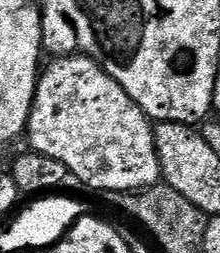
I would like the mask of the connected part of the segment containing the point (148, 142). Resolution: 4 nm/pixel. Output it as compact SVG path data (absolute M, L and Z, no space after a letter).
M59 55L51 62L46 62L45 68L40 72L39 81L35 85L35 98L31 104L31 114L27 120L25 130L26 136L31 136L30 148L41 155L49 155L49 159L57 159L61 163L65 163L68 174L72 178L75 177L83 185L88 185L91 189L104 189L107 195L113 193L129 193L132 191L142 191L158 186L161 181L159 171L159 160L157 159L157 151L155 150L155 131L152 122L141 107L137 107L137 103L133 103L133 99L129 99L129 95L125 90L116 83L109 74L102 69L92 57L84 57L82 55Z

